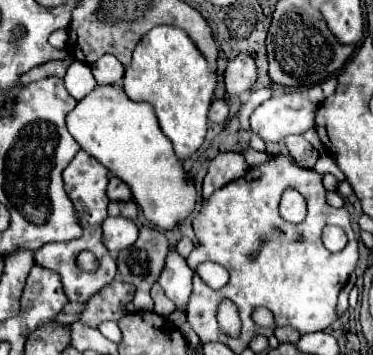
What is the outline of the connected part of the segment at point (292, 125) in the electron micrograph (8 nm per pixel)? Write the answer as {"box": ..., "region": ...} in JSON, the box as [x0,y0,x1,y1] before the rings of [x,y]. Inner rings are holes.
{"box":[250,92,318,142],"region":[[[290,92],[274,96],[260,104],[250,116],[250,128],[264,142],[280,142],[290,134],[304,134],[314,128],[314,116],[318,106],[304,94]]]}

